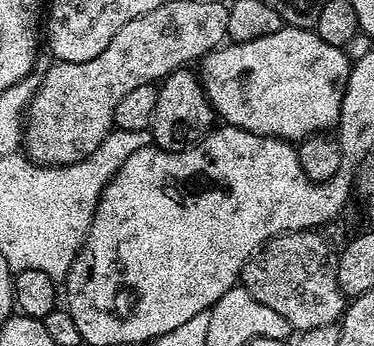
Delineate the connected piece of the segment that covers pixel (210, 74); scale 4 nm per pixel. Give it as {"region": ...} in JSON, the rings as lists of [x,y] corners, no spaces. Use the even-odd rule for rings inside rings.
{"region":[[[285,24],[271,36],[245,42],[229,41],[211,50],[199,59],[198,77],[213,111],[219,117],[221,114],[227,125],[237,126],[246,132],[265,134],[268,138],[283,138],[296,144],[311,134],[331,131],[337,125],[352,65],[353,61],[341,47],[326,44],[326,40],[316,35],[315,29]]]}

